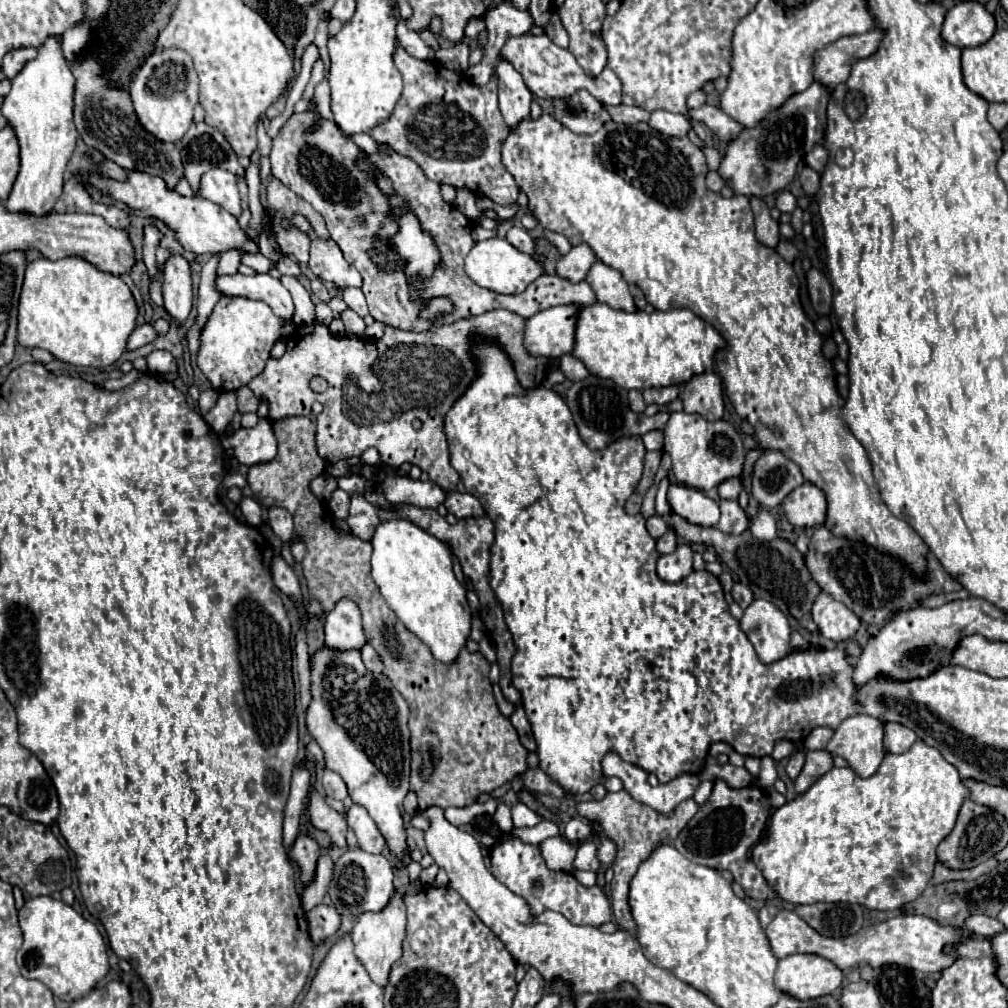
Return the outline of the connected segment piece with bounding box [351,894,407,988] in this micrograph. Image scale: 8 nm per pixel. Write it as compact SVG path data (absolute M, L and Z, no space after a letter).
M393 894L389 906L385 910L381 910L379 914L361 914L351 932L353 952L355 952L357 960L365 966L371 980L375 984L379 984L381 988L385 988L385 984L387 984L391 966L401 958L401 942L405 938L405 924L407 924L405 906L401 902L401 896Z

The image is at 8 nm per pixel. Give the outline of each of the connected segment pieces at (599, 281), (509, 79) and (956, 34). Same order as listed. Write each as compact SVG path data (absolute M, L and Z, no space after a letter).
M595 262L587 274L587 282L591 282L591 288L597 294L597 302L603 302L615 310L635 312L633 296L629 294L627 282L617 270L605 266L603 262Z
M499 60L495 72L499 76L499 110L509 130L515 130L521 120L529 118L531 92L521 74L509 62Z
M957 2L943 22L943 38L953 46L981 46L995 32L995 18L979 2Z

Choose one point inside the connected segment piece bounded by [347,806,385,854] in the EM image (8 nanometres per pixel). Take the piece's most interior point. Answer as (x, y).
(368, 836)

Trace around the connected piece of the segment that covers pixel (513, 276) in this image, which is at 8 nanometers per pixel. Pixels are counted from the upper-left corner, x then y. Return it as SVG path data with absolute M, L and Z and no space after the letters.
M497 236L497 238L477 242L471 248L471 252L465 258L465 272L475 284L479 284L487 290L493 290L493 292L499 292L499 294L519 294L533 280L537 280L543 274L543 266L537 260L533 260L533 256L519 252L505 238Z

